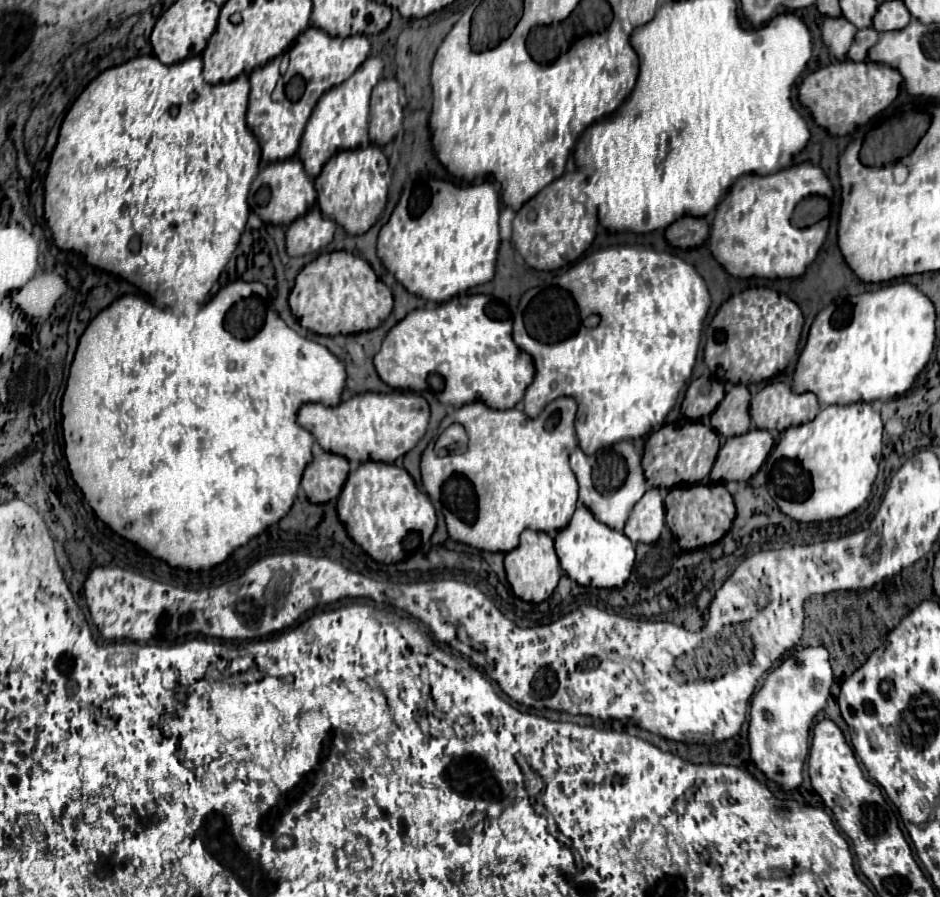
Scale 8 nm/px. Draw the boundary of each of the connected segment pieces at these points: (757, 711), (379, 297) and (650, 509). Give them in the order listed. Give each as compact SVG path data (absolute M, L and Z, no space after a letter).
M803 648L783 660L783 664L765 678L763 688L755 694L751 702L751 760L757 770L765 774L765 778L775 782L785 792L799 790L803 782L801 772L809 754L809 730L815 722L815 716L826 706L832 683L833 672L827 648Z
M337 250L319 254L297 274L289 308L299 324L315 334L349 336L377 328L393 310L393 294L363 258Z
M657 488L645 492L645 496L633 506L633 512L625 524L625 534L633 544L655 542L665 526L665 506Z

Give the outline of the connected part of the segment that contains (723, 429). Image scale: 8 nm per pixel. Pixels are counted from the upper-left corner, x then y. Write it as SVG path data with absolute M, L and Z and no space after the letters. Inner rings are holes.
M743 384L733 386L717 410L711 414L711 426L721 436L739 436L749 430L749 390Z

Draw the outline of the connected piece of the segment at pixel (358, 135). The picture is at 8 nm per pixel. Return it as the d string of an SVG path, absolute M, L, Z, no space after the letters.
M367 58L357 72L347 78L341 86L333 86L333 90L325 92L321 96L321 100L317 102L303 138L301 138L301 146L299 146L299 158L305 166L305 172L309 174L309 178L317 178L323 164L337 152L337 150L349 150L349 148L361 148L369 144L369 136L367 136L367 128L369 128L369 98L371 98L371 90L373 86L379 82L383 74L383 62L381 58Z

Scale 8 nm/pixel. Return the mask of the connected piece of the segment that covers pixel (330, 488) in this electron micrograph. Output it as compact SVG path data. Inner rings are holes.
M323 452L315 456L301 480L301 488L313 504L325 504L339 496L349 476L349 462L337 454Z

